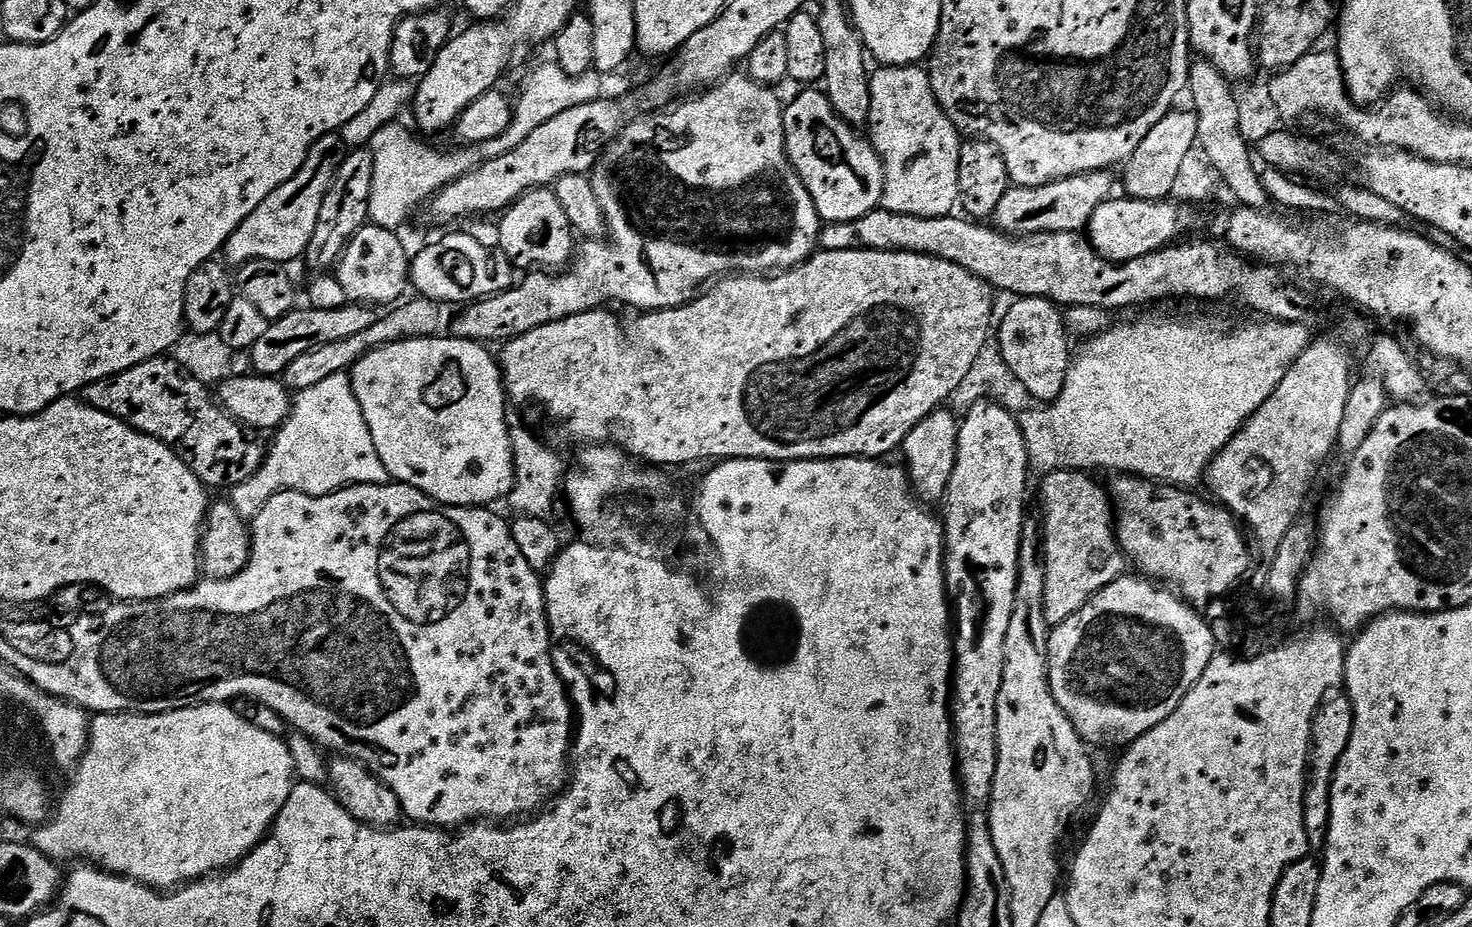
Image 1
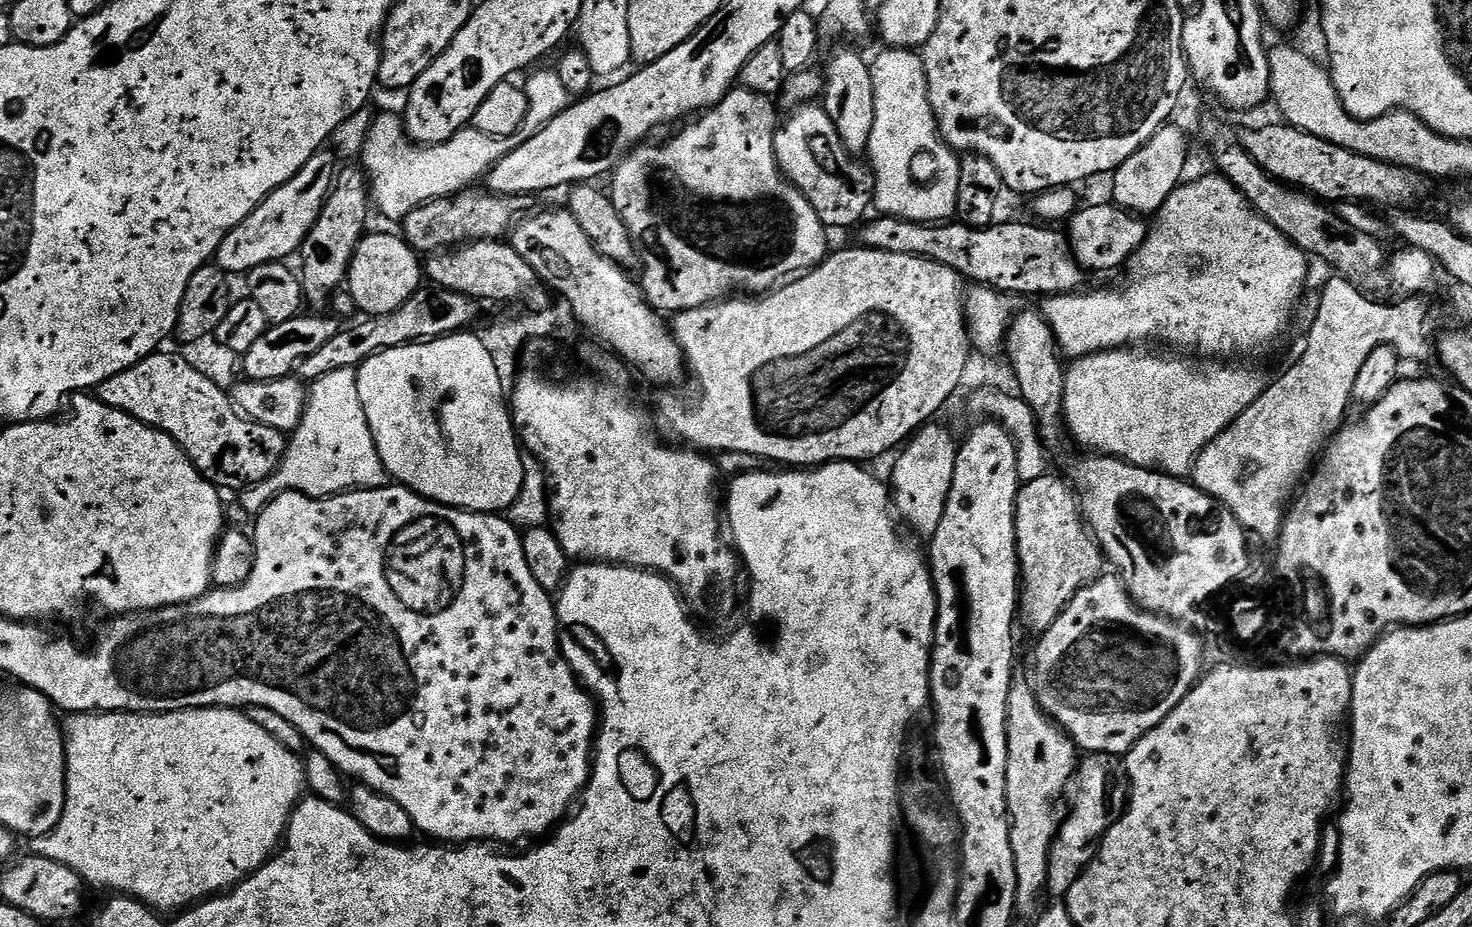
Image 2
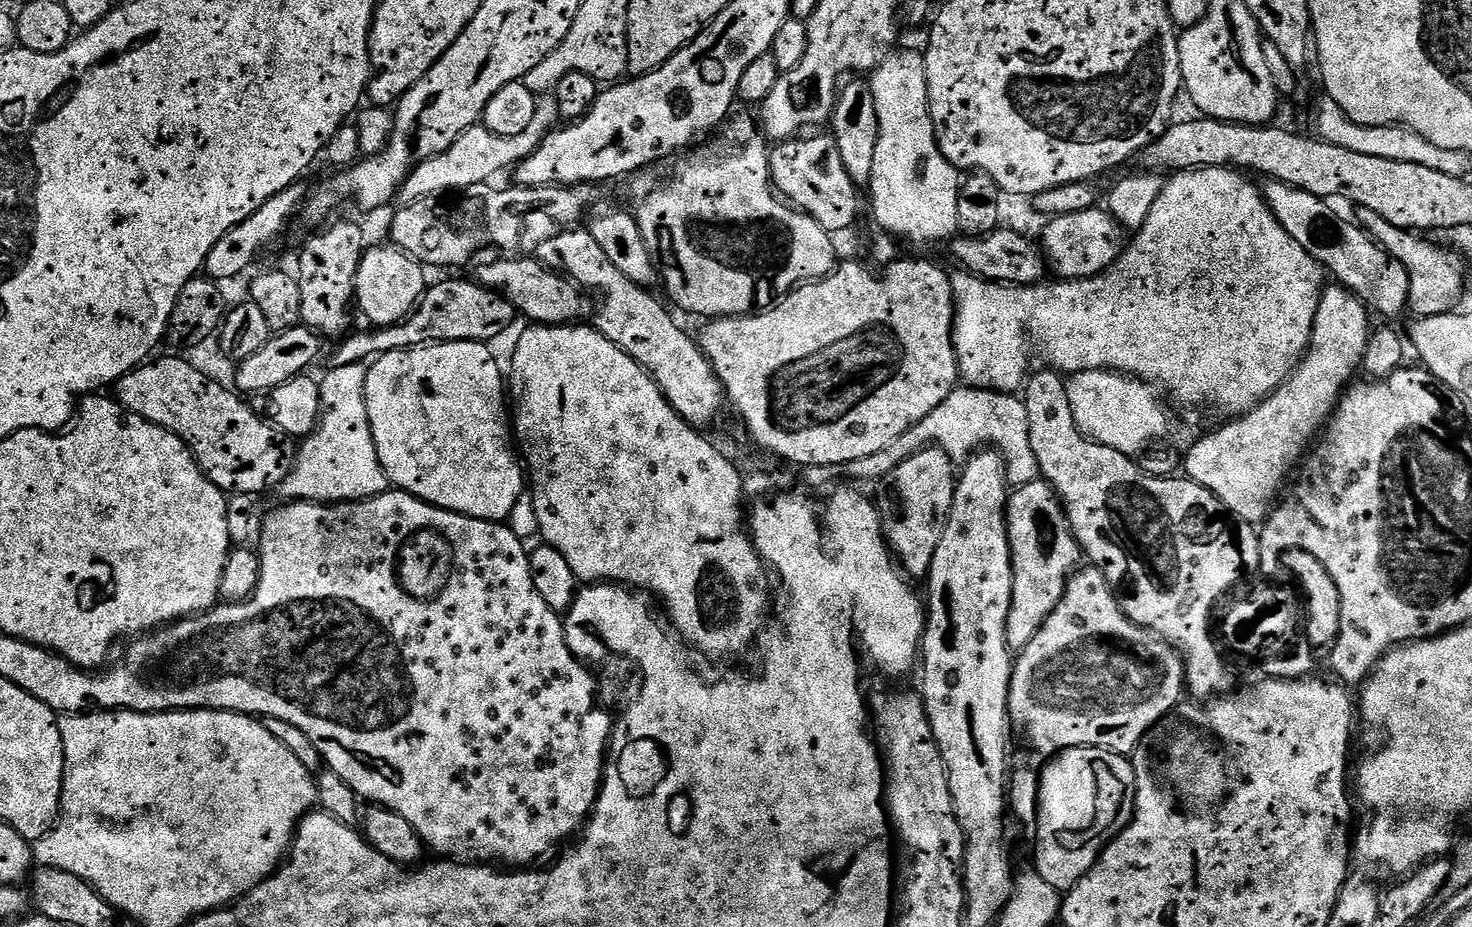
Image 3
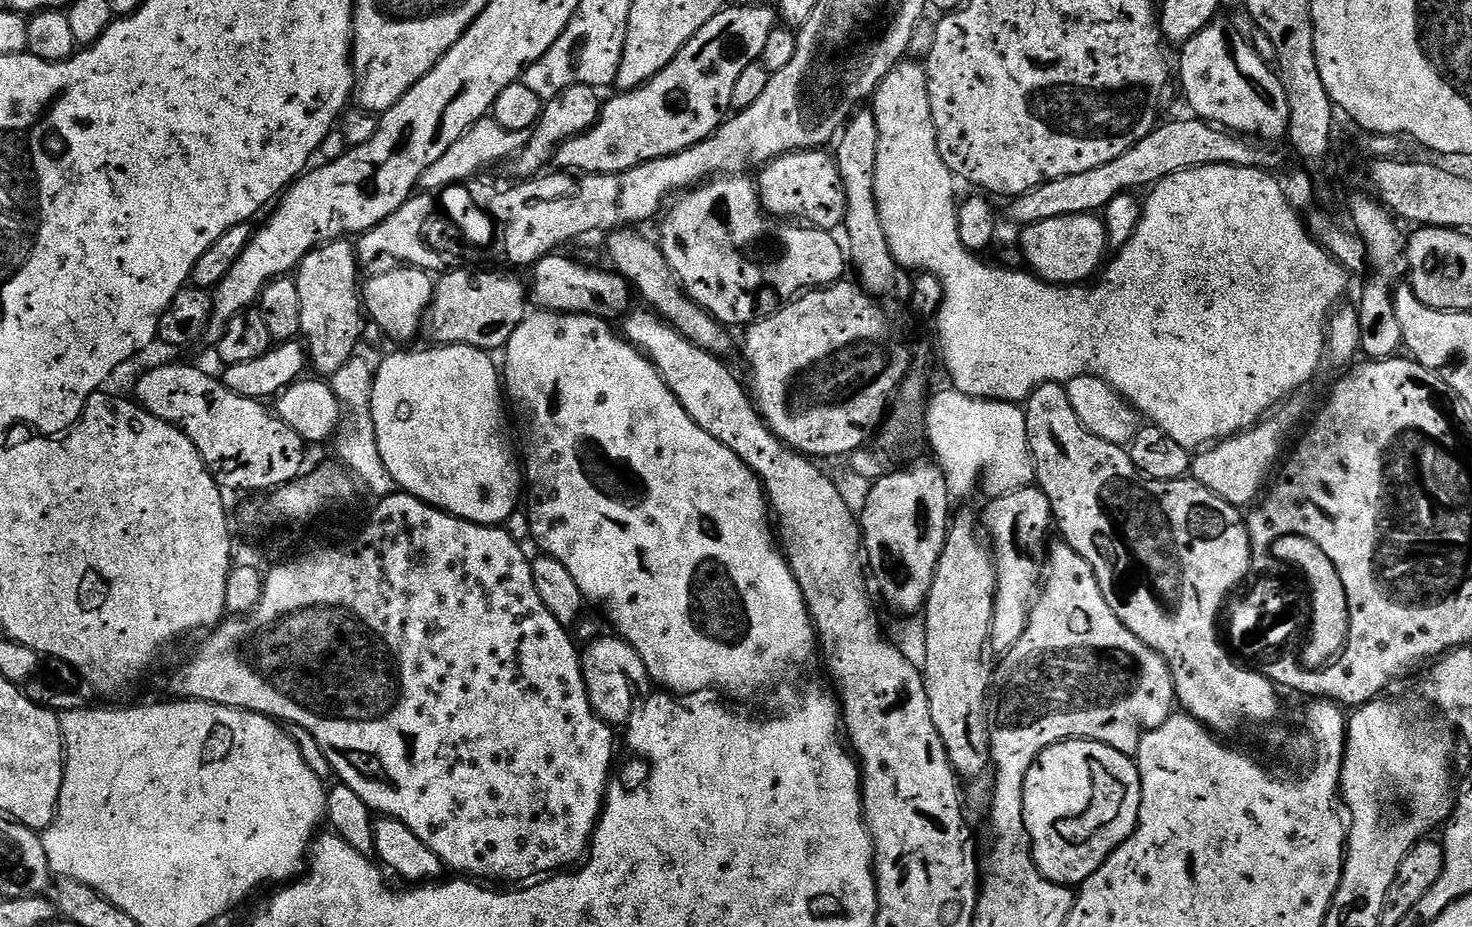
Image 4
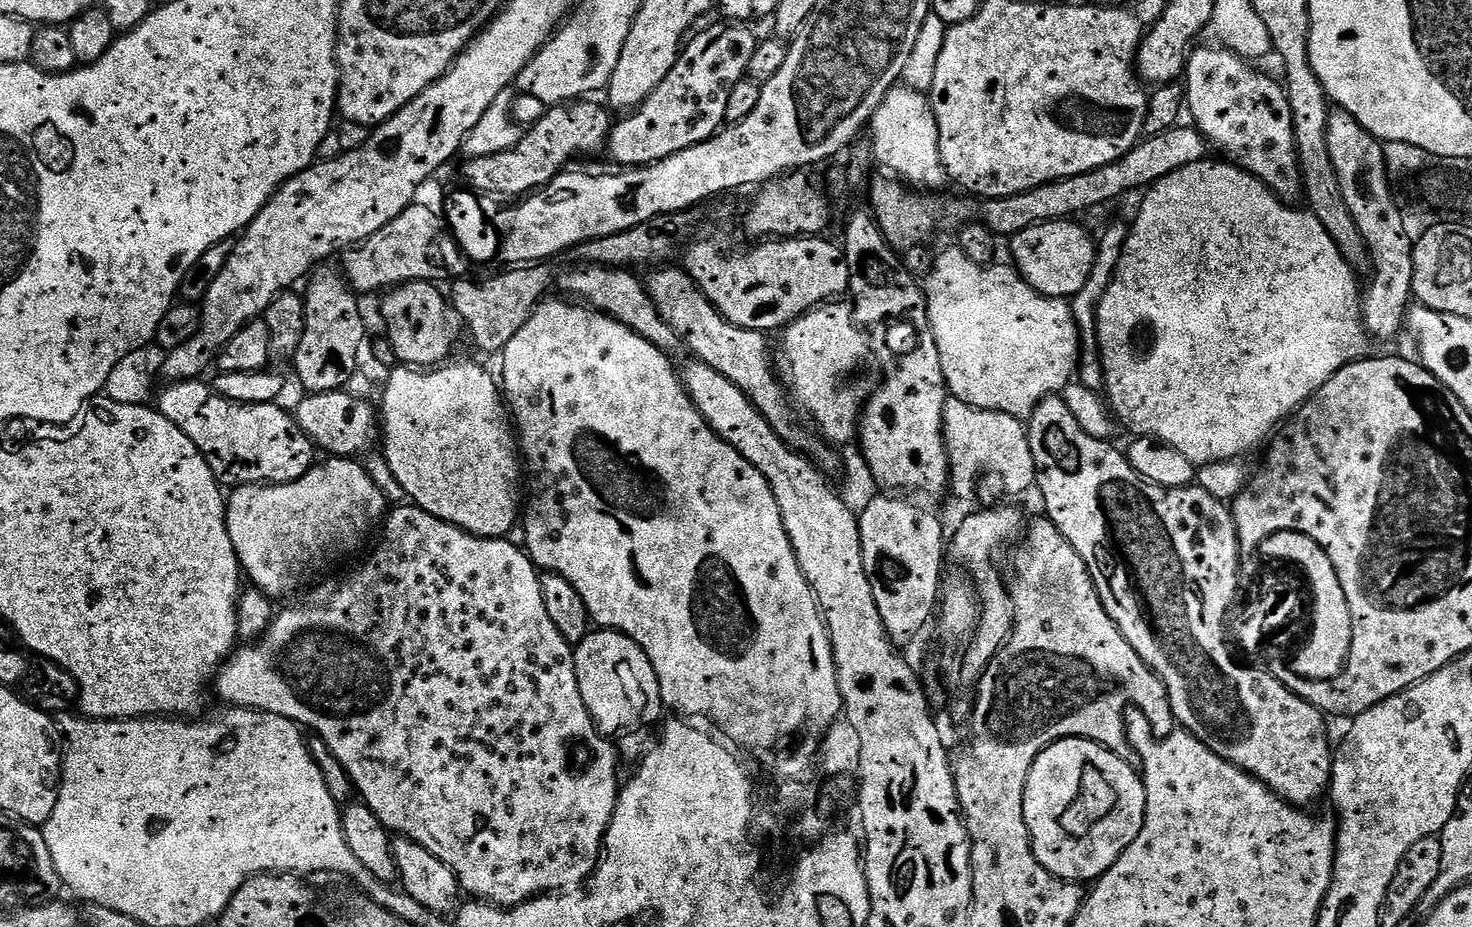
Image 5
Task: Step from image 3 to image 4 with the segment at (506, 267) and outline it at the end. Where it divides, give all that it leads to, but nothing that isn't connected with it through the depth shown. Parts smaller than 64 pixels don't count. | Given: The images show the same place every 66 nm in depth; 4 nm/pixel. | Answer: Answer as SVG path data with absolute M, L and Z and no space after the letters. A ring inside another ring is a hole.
M564 254L542 258L531 269L530 296L537 309L574 316L623 317L629 311L634 292L627 280L615 270L603 272L600 268L587 268Z

